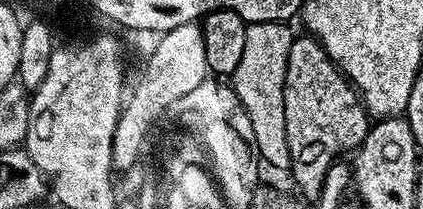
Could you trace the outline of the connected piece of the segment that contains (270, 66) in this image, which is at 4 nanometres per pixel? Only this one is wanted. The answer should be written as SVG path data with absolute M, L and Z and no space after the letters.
M285 21L248 24L243 57L231 76L231 88L237 94L242 109L251 121L258 155L266 164L269 162L283 173L289 171L283 89L287 77L287 53L291 53L291 45L295 38L295 31L292 31L289 26L290 24Z

